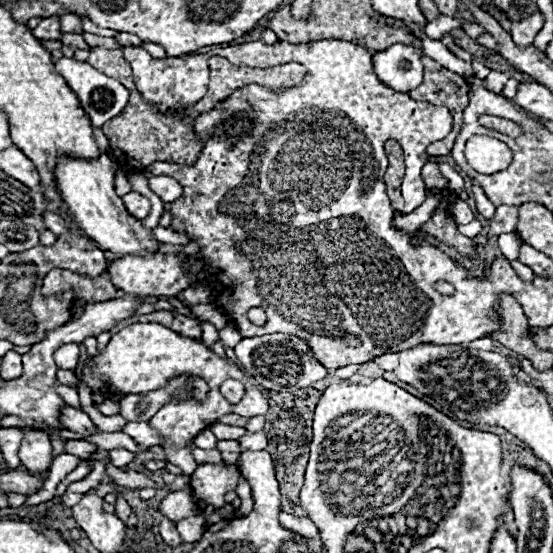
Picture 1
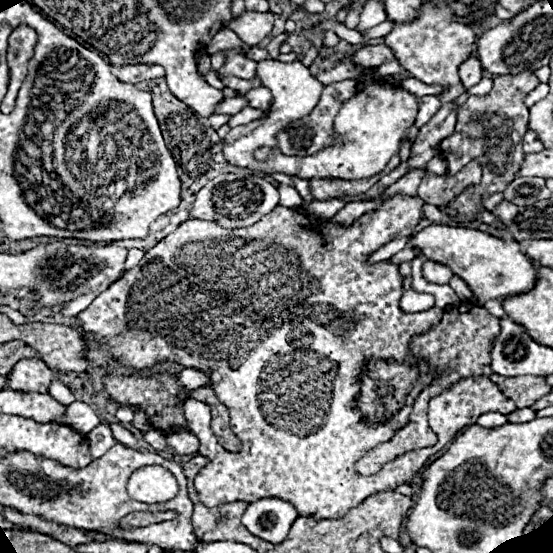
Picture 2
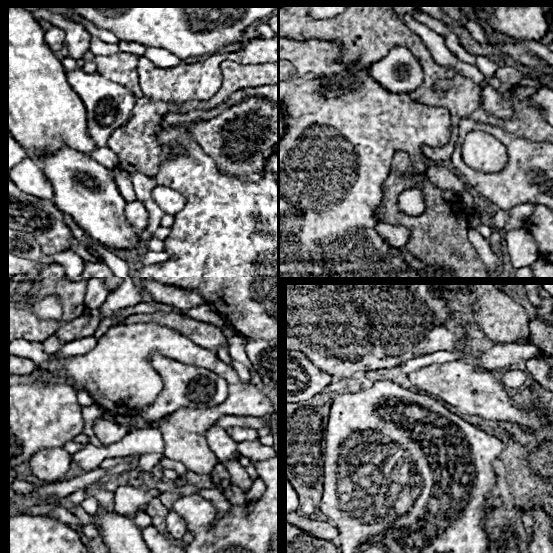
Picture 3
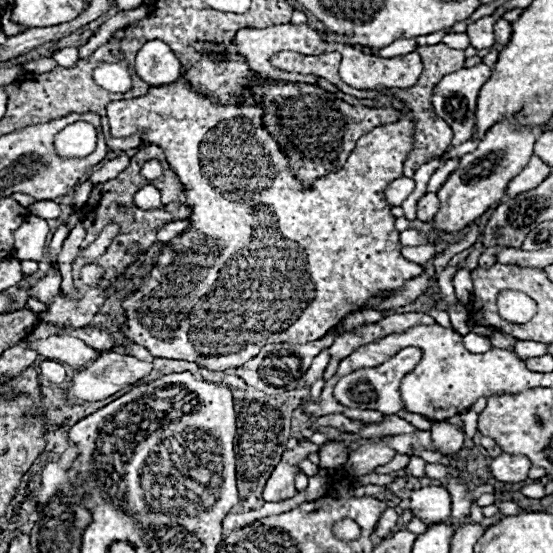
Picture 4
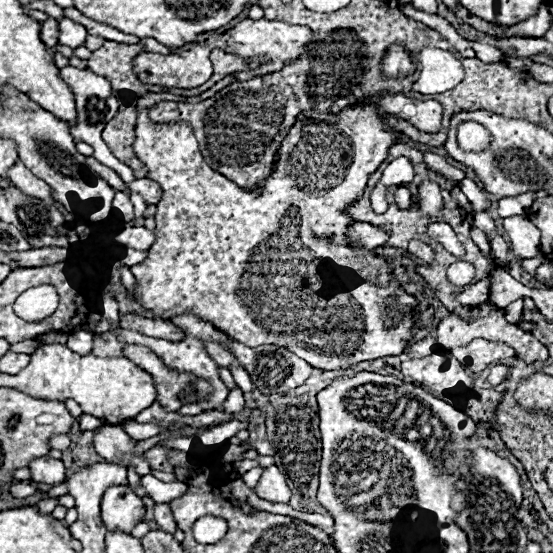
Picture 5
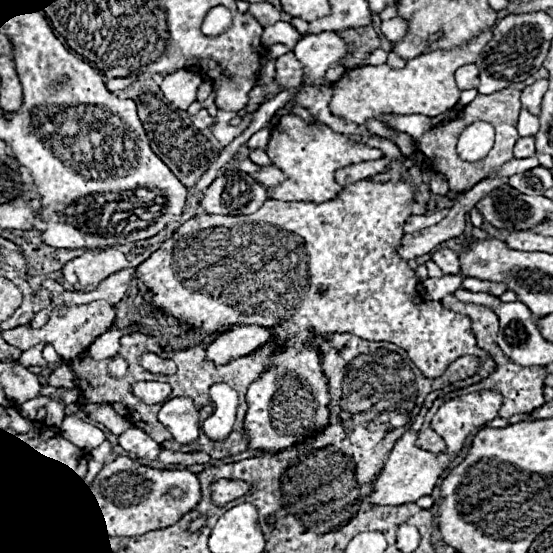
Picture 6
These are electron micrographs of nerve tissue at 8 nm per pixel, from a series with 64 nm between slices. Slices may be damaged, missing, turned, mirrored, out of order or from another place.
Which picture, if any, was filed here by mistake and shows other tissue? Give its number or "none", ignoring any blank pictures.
none

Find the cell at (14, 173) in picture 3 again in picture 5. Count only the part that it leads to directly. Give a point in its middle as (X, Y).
(20, 175)

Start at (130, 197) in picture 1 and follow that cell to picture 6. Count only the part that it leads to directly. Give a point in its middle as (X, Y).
(447, 261)

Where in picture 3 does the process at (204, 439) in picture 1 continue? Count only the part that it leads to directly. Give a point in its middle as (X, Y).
(226, 448)

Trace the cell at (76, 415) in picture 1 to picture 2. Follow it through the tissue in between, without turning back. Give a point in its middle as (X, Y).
(372, 56)

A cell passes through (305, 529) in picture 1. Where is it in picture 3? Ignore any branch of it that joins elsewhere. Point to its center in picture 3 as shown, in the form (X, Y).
(321, 530)

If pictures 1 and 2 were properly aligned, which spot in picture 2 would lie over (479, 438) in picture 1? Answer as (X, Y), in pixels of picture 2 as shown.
(22, 228)

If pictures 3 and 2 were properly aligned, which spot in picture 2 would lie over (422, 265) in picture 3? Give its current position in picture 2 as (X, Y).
(159, 359)

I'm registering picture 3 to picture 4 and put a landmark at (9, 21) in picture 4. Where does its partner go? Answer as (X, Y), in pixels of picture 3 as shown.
(546, 28)

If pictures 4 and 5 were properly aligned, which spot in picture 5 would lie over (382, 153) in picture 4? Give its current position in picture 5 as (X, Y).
(170, 153)

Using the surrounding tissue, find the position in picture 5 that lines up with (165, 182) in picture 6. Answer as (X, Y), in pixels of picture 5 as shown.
(330, 413)

